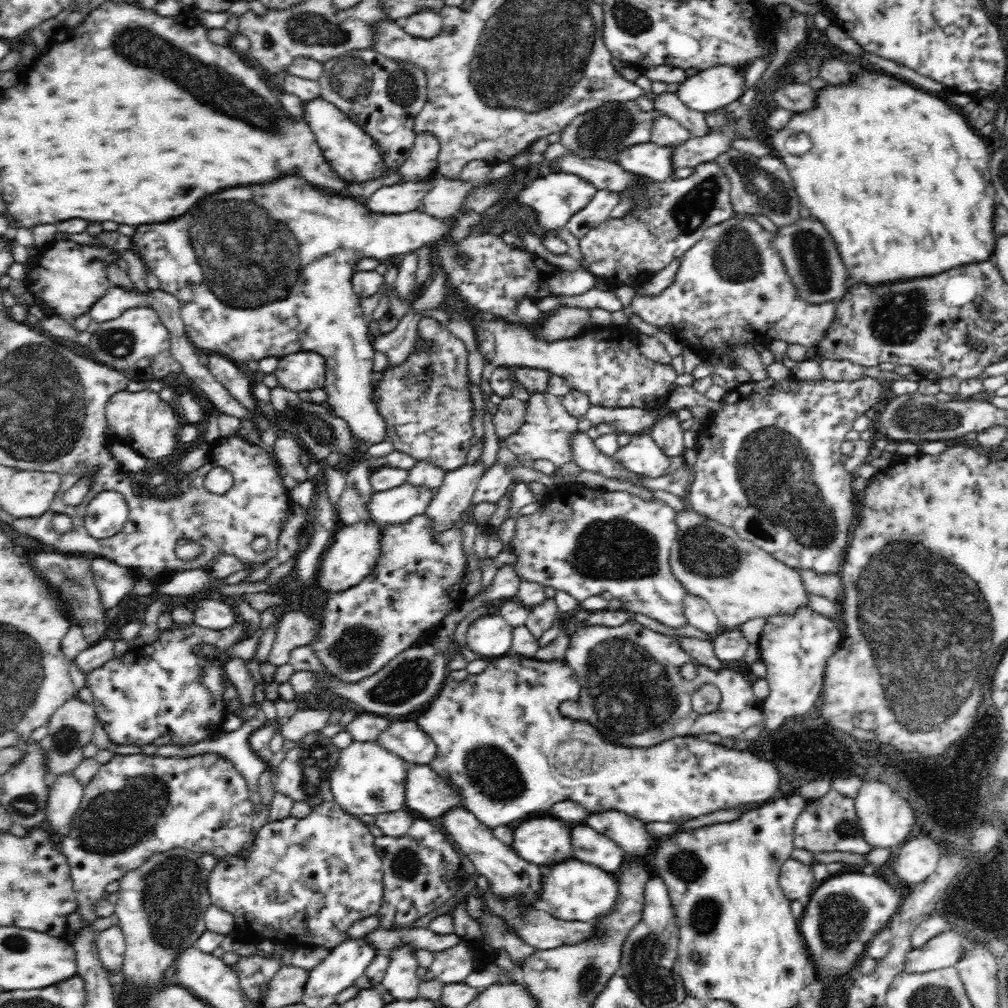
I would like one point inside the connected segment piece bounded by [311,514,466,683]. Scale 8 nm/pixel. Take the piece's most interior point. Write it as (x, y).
(418, 580)

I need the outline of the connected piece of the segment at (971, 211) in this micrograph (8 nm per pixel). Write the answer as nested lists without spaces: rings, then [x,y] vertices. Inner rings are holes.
[[[860,70],[856,74],[854,84],[830,86],[826,90],[816,92],[820,98],[818,106],[814,110],[806,112],[804,116],[792,116],[788,126],[781,131],[773,131],[773,137],[769,140],[776,156],[789,168],[804,213],[811,217],[814,216],[814,219],[818,220],[823,228],[830,232],[832,240],[836,242],[840,256],[842,256],[842,262],[848,268],[848,282],[846,282],[848,288],[852,284],[878,284],[878,286],[894,284],[900,280],[934,276],[934,274],[946,272],[946,270],[956,268],[956,266],[992,261],[994,251],[997,248],[998,234],[996,234],[997,230],[992,230],[992,226],[994,226],[994,212],[996,212],[998,200],[996,200],[996,190],[992,186],[992,178],[990,178],[990,170],[988,170],[990,154],[988,154],[986,142],[982,142],[980,136],[976,136],[976,132],[968,126],[964,116],[960,116],[956,110],[952,110],[948,106],[949,103],[946,98],[936,98],[929,92],[917,89],[912,83],[890,78],[889,74],[888,76],[884,76],[884,74]],[[794,132],[804,134],[812,142],[812,148],[800,156],[790,154],[785,149],[784,140],[788,139],[788,134],[794,134]]]

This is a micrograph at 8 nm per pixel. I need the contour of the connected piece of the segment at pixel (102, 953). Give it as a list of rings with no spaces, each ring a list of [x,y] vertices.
[[[119,924],[97,932],[94,945],[98,948],[99,959],[107,972],[122,970],[126,939]]]

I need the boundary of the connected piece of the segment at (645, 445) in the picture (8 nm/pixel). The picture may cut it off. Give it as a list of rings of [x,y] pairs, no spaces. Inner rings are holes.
[[[650,428],[632,434],[630,443],[615,452],[615,458],[627,470],[650,477],[665,475],[671,458],[658,445]]]

